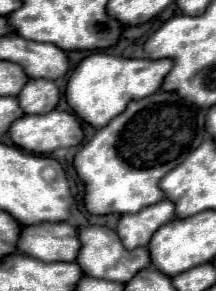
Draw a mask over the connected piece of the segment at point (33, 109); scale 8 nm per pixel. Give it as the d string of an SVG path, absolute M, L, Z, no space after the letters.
M30 78L16 98L24 114L44 114L54 110L60 100L60 90L52 80Z

